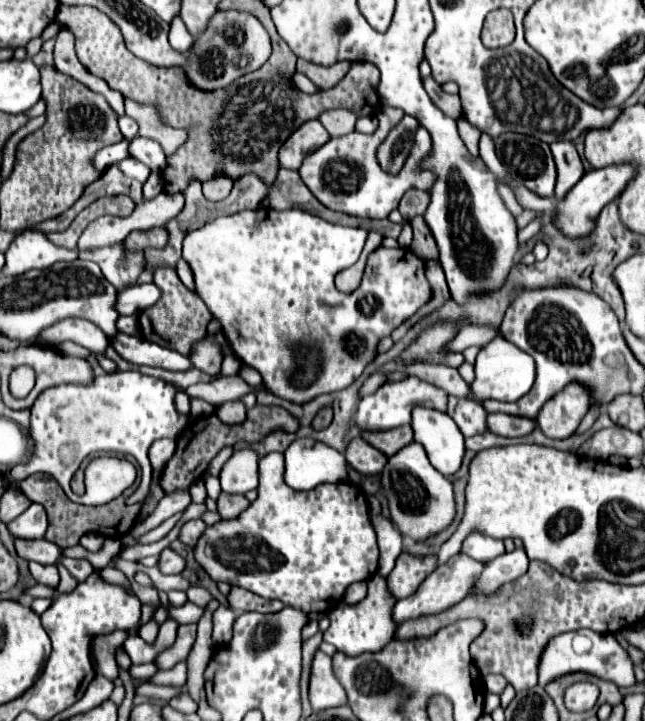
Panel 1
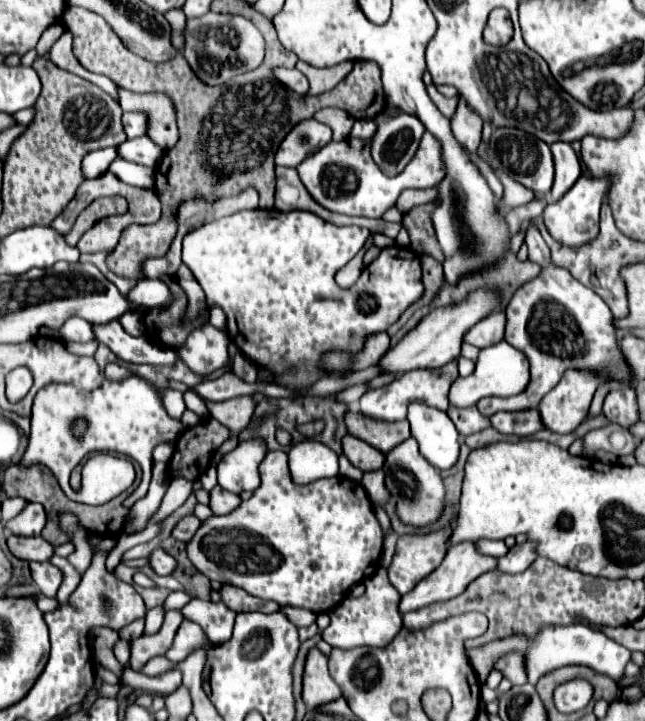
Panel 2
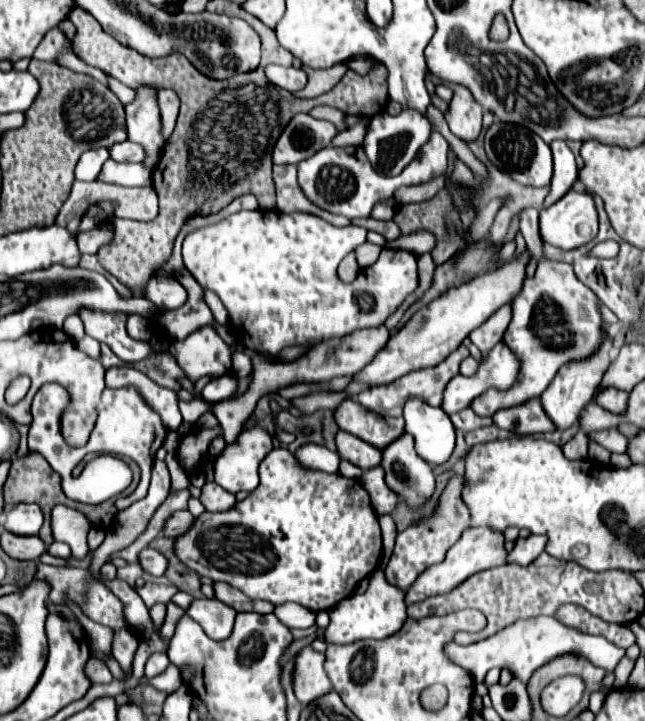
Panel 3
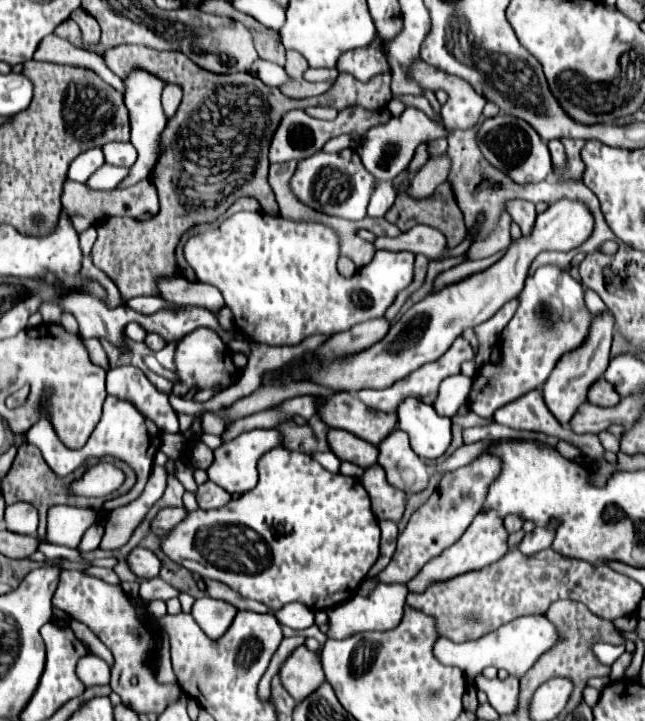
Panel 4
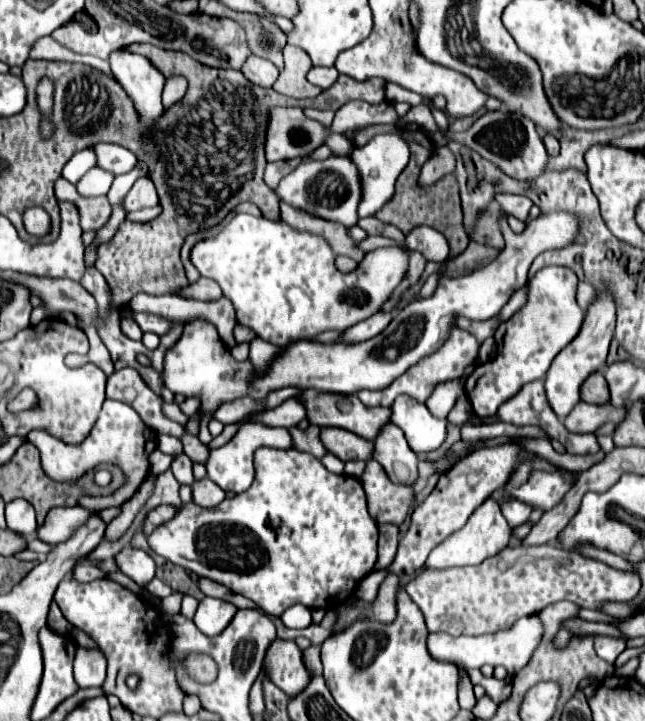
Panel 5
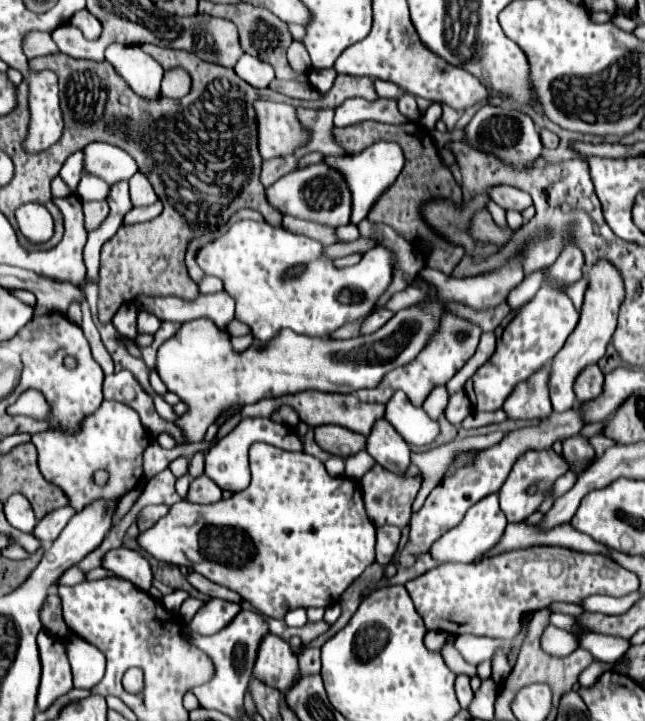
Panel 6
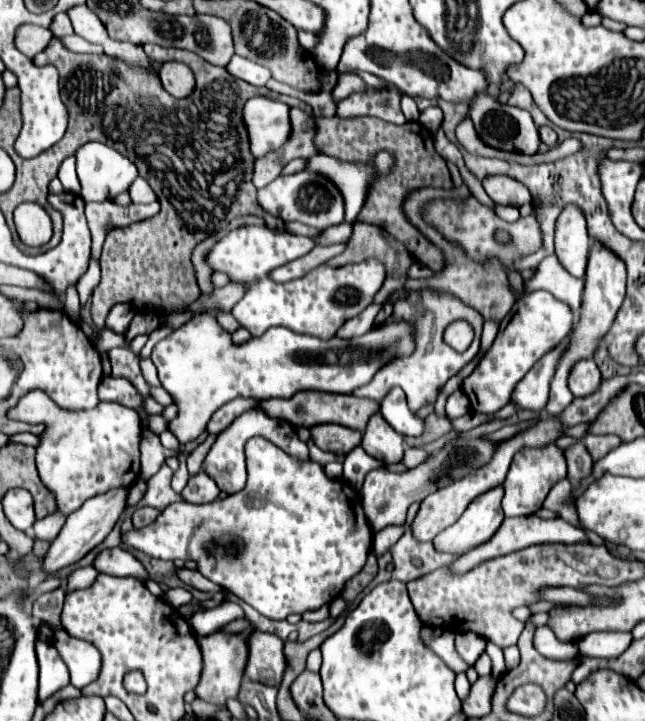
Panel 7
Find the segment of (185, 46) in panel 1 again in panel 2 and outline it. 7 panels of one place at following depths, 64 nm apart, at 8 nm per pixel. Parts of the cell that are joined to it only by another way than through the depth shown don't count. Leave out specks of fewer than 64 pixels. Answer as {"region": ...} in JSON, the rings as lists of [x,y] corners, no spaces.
{"region":[[[170,10],[166,14],[166,20],[172,24],[172,42],[176,48],[180,48],[184,42],[184,38],[182,38],[184,36],[184,22],[186,22],[184,12],[182,10]]]}

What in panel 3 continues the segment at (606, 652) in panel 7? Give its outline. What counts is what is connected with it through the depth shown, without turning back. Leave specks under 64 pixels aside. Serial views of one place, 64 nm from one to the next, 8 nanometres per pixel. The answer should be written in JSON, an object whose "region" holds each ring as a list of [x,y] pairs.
{"region":[[[534,616],[530,620],[516,620],[514,624],[502,628],[500,632],[496,632],[490,638],[484,638],[480,642],[468,644],[468,646],[460,646],[460,644],[446,644],[444,646],[446,656],[462,666],[476,684],[484,682],[484,676],[490,668],[508,668],[512,672],[512,676],[528,682],[528,678],[532,676],[532,672],[536,668],[540,668],[540,664],[546,664],[548,660],[564,654],[564,652],[576,652],[576,654],[584,654],[592,664],[598,664],[600,668],[606,668],[608,672],[612,672],[618,664],[618,660],[626,654],[624,648],[618,648],[616,644],[608,642],[602,636],[588,636],[582,634],[574,628],[568,628],[560,622],[556,622],[550,616]]]}

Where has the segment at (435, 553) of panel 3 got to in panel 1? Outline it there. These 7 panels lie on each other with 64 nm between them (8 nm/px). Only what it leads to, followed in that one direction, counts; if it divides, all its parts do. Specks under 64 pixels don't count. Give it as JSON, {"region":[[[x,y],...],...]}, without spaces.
{"region":[[[400,552],[394,570],[388,576],[388,588],[390,592],[400,600],[416,592],[416,588],[422,584],[422,580],[434,572],[438,564],[438,554],[430,556],[412,556],[410,552]]]}

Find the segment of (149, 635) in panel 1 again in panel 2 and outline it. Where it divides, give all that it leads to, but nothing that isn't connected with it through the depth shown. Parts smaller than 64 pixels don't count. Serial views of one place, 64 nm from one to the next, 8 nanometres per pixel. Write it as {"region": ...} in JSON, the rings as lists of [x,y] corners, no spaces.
{"region":[[[156,606],[156,608],[150,608],[148,614],[146,614],[146,628],[144,628],[144,634],[156,634],[162,626],[162,620],[164,620],[164,606]]]}

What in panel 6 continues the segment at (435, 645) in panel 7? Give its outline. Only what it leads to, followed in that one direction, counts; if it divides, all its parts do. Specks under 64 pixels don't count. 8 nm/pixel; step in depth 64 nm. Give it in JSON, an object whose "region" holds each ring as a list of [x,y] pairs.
{"region":[[[448,634],[444,648],[440,648],[440,654],[444,656],[444,662],[448,664],[448,668],[450,668],[454,674],[468,674],[468,676],[474,676],[474,674],[476,674],[476,668],[474,668],[472,664],[468,664],[462,656],[456,654],[456,650],[454,650],[454,646],[452,646],[454,638],[456,638],[456,636]]]}

